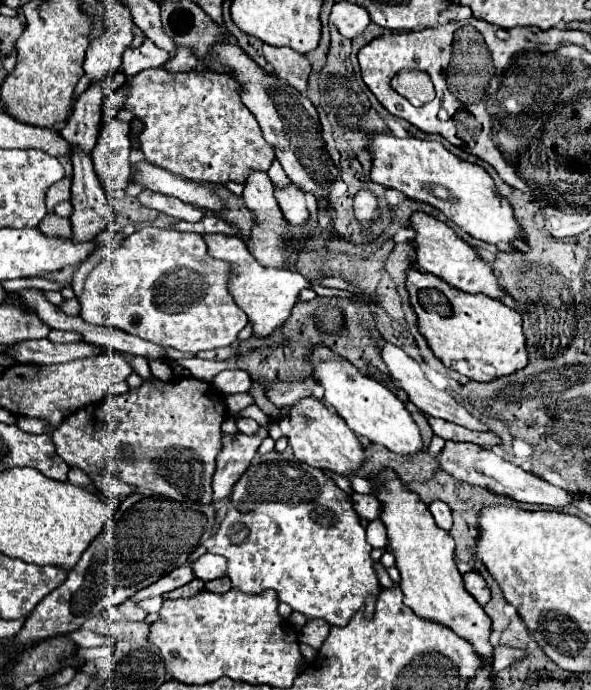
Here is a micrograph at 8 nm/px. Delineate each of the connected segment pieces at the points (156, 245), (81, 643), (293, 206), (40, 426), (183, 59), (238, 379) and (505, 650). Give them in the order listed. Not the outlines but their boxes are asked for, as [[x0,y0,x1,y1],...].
[[80,227,246,353],[68,631,108,647],[274,185,310,227],[16,417,48,433],[166,49,200,71],[212,371,252,395],[494,645,526,673]]

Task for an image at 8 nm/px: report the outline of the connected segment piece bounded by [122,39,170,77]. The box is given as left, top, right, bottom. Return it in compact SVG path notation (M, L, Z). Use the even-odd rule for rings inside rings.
M146 39L140 47L136 49L126 49L122 55L122 71L126 77L132 77L148 67L160 67L170 59L170 53L166 53L160 47L154 47L150 39Z

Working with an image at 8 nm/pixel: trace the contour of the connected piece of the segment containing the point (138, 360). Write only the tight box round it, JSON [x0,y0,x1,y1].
[124,355,154,381]

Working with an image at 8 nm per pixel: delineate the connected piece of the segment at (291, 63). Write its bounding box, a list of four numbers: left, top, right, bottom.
[264,45,312,93]

